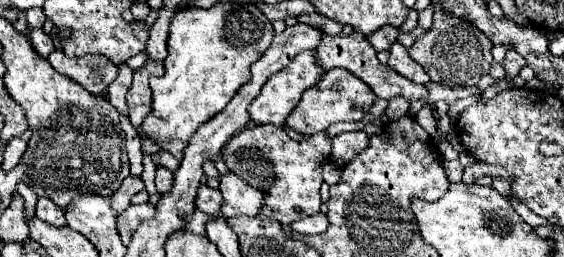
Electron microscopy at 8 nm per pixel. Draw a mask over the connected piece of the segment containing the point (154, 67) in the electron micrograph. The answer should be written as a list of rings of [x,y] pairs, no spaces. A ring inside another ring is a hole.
[[[145,62],[145,66],[141,66],[133,74],[133,84],[127,92],[129,120],[141,138],[145,138],[145,132],[141,128],[143,118],[151,112],[151,88],[149,88],[151,76],[163,76],[163,62]]]

